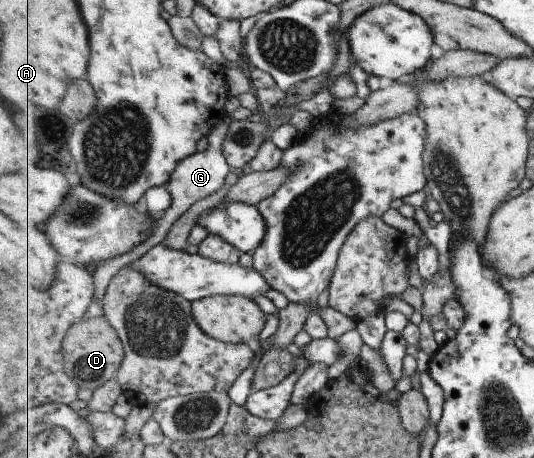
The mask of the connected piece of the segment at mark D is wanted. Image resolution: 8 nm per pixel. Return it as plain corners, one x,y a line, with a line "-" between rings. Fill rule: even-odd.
105,315
93,318
86,316
77,321
63,336
63,340
65,372
81,389
94,392
96,388
118,377
124,364
124,342

